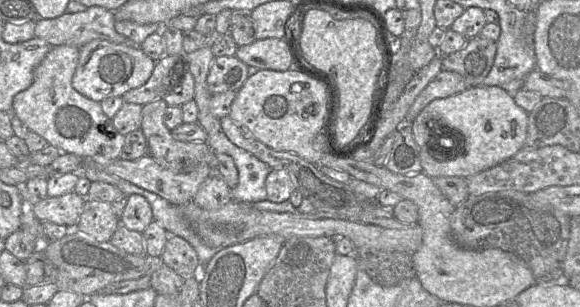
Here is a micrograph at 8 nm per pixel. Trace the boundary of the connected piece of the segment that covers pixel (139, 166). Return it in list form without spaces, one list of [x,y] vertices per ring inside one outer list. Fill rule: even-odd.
[[[149,154],[134,160],[117,158],[107,163],[97,164],[101,166],[98,168],[106,173],[118,176],[140,188],[156,193],[175,206],[182,206],[192,201],[201,184],[212,174],[217,174],[213,172],[213,168],[209,165],[201,165],[195,171],[188,174],[177,174],[158,164]]]

